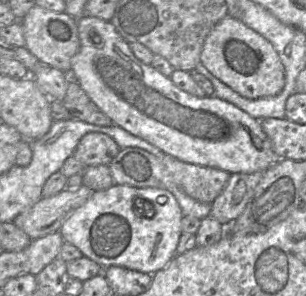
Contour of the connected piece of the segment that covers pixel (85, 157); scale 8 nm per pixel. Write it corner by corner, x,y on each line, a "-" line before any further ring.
90,132
84,135
73,155
85,167
109,165
120,151
118,144
107,134

